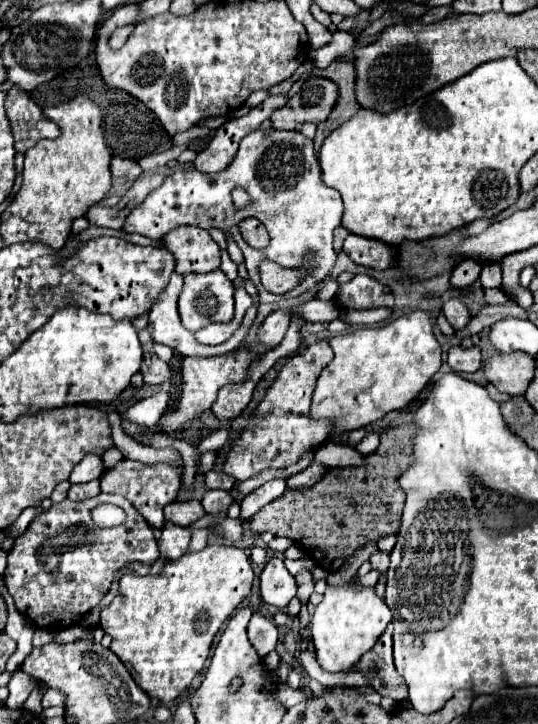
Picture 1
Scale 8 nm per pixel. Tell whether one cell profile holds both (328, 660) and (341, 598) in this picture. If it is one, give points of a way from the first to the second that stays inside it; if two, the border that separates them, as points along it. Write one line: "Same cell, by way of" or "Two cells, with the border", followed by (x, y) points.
Same cell, by way of (340, 629)

